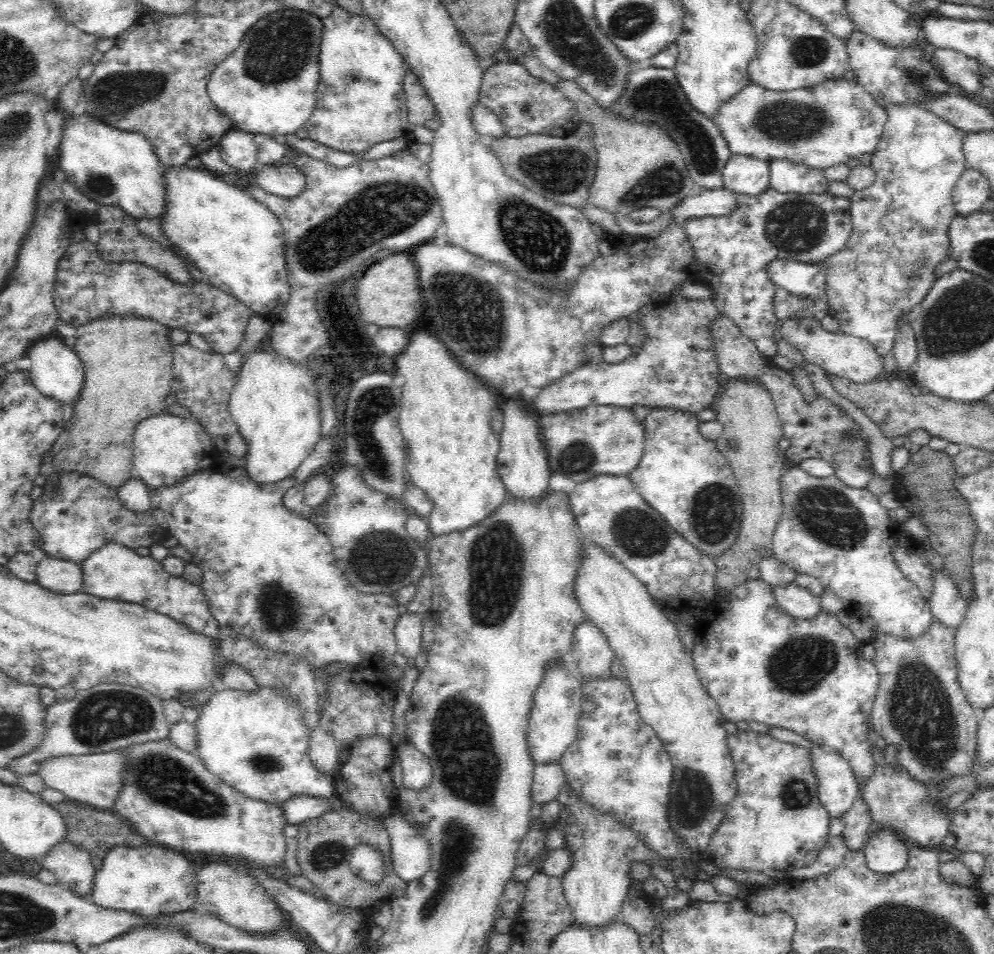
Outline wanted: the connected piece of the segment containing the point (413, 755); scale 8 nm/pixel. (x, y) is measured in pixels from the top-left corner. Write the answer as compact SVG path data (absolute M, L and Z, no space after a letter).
M408 742L397 743L396 755L402 767L403 790L420 792L432 780L432 767L428 759Z

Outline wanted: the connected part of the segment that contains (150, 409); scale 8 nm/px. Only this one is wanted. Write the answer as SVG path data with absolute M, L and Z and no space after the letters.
M114 315L93 320L77 328L71 343L84 367L84 382L73 404L72 420L59 434L51 448L52 464L56 471L76 472L91 476L110 490L117 492L131 476L133 439L139 422L166 411L166 396L171 394L173 381L170 328L155 320L136 315Z

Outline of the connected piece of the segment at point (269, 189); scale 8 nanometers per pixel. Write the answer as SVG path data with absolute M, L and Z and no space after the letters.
M288 163L254 168L252 177L262 191L284 198L299 196L306 188L304 173Z

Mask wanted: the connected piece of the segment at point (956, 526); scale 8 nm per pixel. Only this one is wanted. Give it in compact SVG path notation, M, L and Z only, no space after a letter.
M926 445L913 449L908 464L896 473L893 493L901 506L926 526L929 542L943 558L943 570L955 581L960 596L969 601L973 599L971 554L977 528L967 500L955 488L955 476L952 457Z

